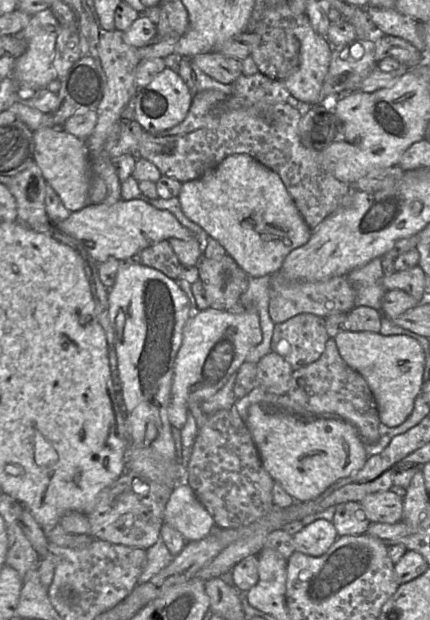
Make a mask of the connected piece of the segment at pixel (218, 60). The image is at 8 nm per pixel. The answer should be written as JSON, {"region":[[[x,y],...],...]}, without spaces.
{"region":[[[220,52],[197,54],[191,58],[191,62],[205,74],[223,84],[233,83],[242,74],[241,60],[225,56]]]}

